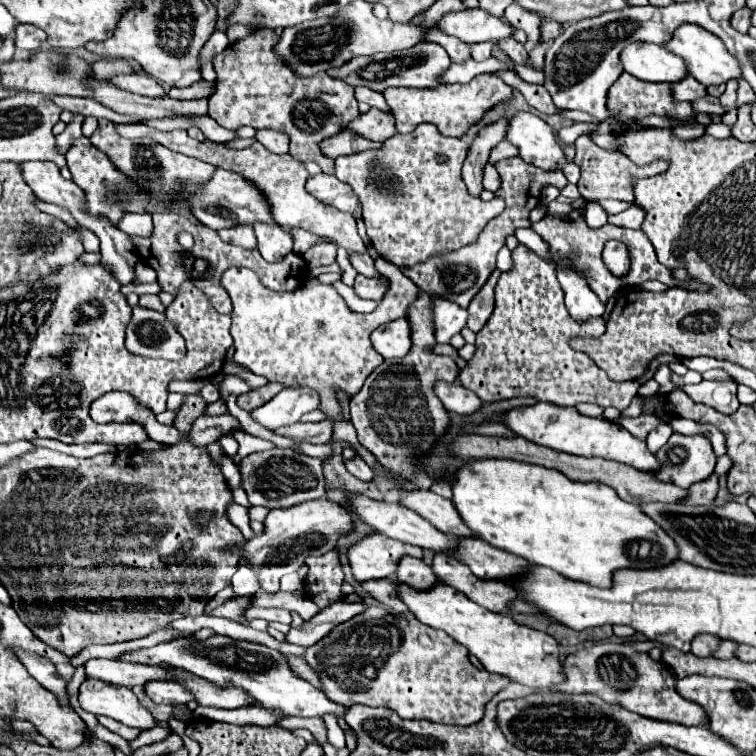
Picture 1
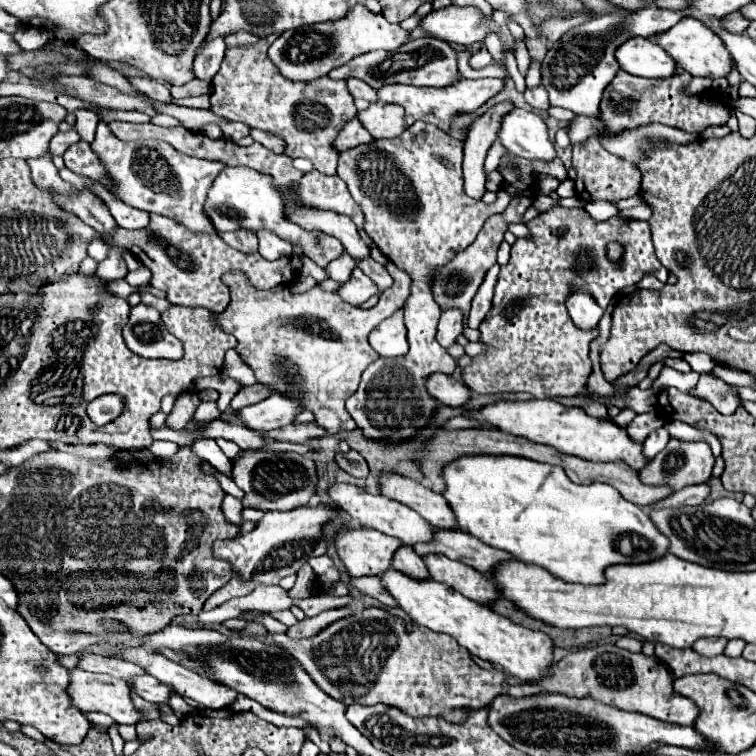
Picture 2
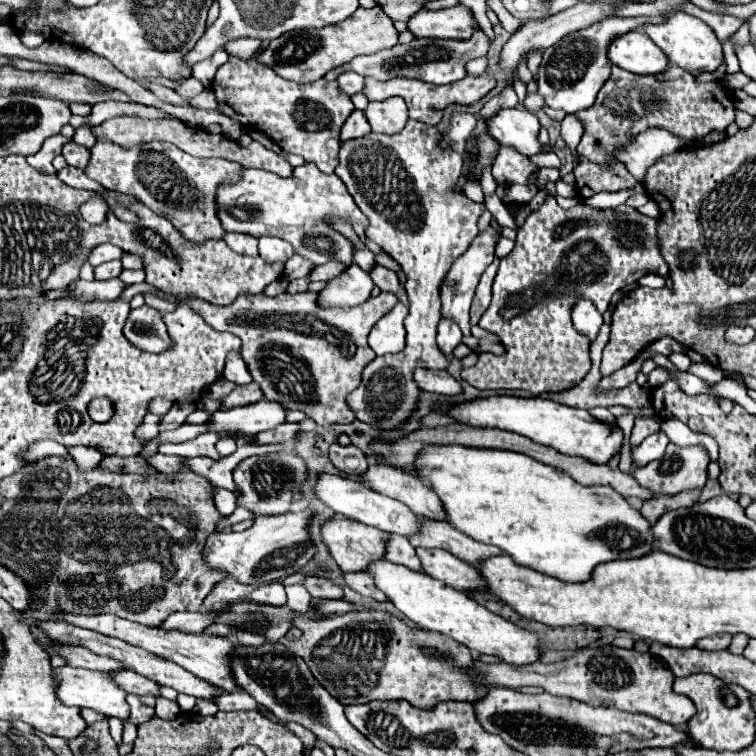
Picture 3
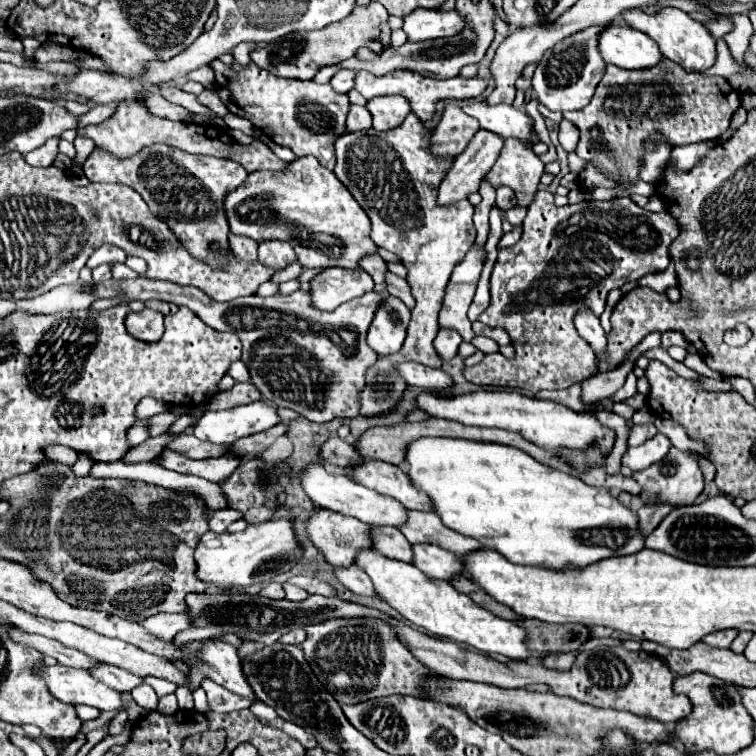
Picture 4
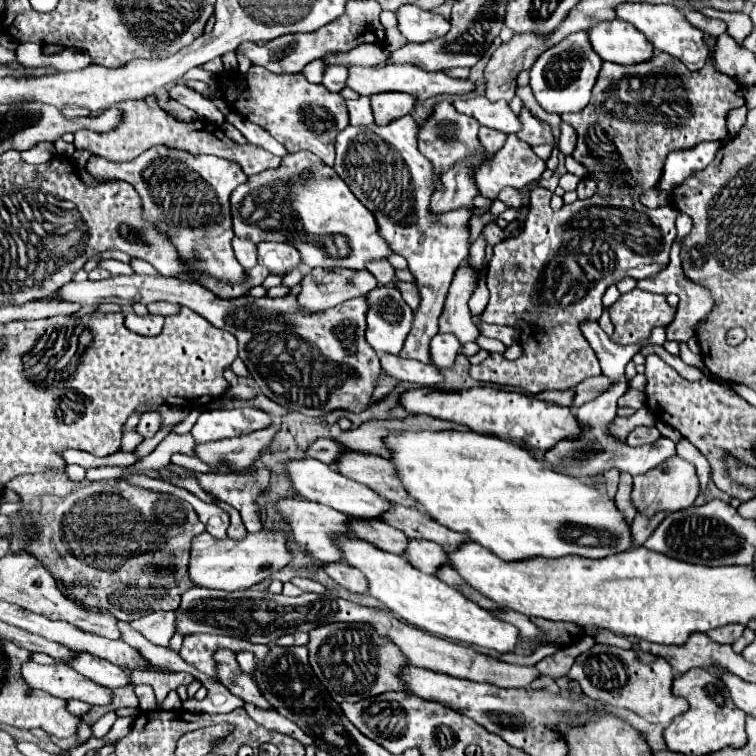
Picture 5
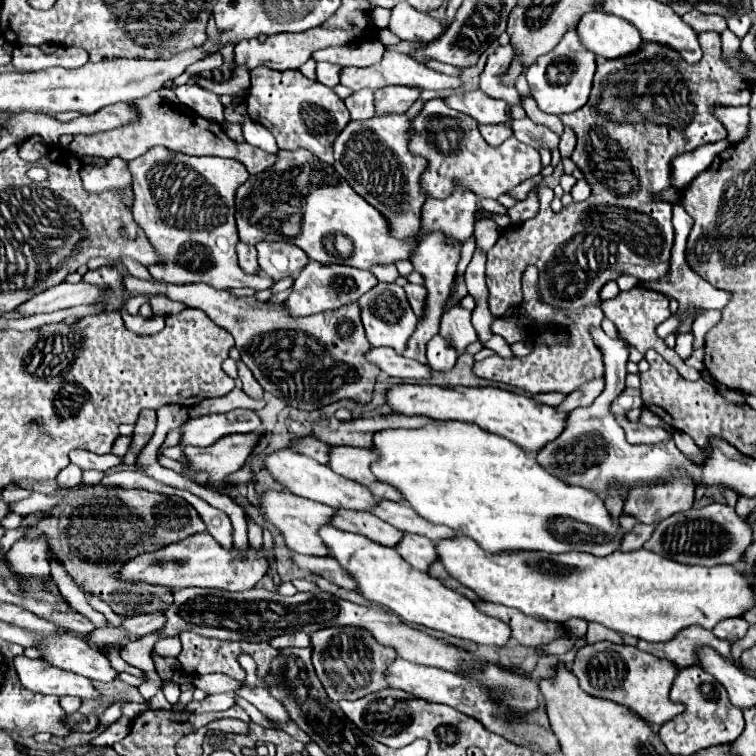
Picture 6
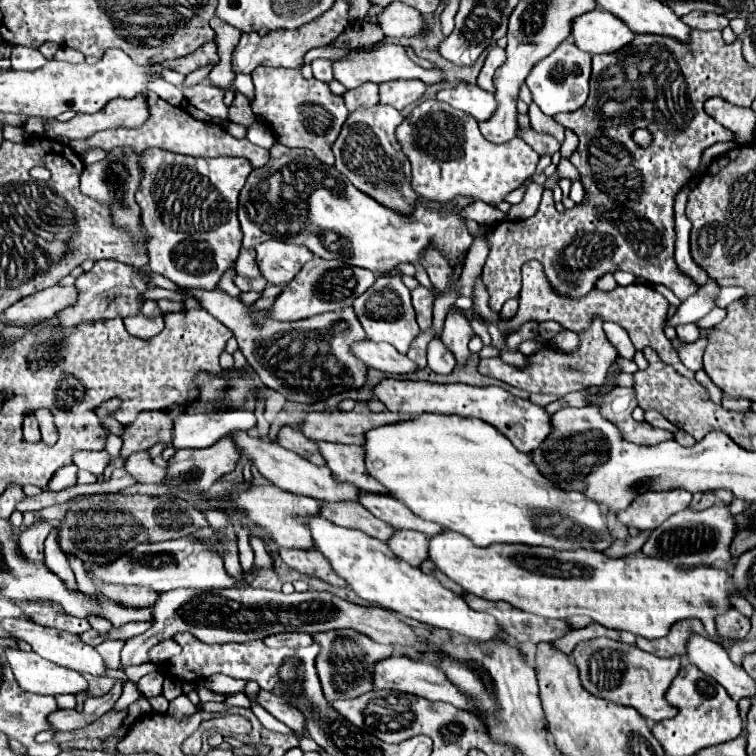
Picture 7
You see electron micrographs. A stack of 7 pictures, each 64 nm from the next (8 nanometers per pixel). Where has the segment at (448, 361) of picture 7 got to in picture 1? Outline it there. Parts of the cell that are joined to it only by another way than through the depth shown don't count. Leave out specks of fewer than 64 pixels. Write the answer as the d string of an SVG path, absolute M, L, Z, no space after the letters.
M434 298L434 328L436 328L434 336L436 336L436 342L448 344L450 338L466 326L466 318L468 318L468 312L464 308L460 308L458 304L442 300L442 298Z

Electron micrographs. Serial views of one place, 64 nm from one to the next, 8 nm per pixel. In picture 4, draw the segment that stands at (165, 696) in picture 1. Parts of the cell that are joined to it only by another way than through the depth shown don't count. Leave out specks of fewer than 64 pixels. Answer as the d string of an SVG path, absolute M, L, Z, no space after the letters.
M96 664L88 672L92 672L92 676L96 676L96 680L104 680L104 684L108 684L120 692L132 690L138 684L142 684L140 676L134 676L132 672L126 672L122 668L110 666L110 664Z

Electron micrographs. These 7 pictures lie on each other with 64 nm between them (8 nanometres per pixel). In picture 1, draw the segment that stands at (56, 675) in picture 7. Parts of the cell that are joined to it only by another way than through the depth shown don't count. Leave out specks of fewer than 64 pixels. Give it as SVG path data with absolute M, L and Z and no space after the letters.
M86 678L80 684L78 702L82 710L90 714L110 716L122 722L124 726L134 726L140 730L154 728L152 714L138 702L138 698L126 686L96 678Z

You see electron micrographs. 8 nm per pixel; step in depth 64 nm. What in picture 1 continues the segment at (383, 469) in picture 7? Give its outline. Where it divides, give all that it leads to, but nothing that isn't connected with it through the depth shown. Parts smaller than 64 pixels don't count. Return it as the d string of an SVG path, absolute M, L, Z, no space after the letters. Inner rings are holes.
M470 460L464 464L464 470L454 472L452 504L464 524L488 544L504 548L530 564L552 568L568 580L598 588L610 588L612 572L618 568L658 568L678 558L674 540L646 516L640 506L624 502L608 484L572 482L562 472L536 464L520 464L516 460ZM642 540L650 544L648 554L638 554Z

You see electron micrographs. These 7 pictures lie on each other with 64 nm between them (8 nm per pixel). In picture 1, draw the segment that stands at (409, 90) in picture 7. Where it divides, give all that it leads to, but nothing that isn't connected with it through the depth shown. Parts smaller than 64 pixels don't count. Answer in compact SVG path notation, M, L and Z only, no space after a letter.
M370 108L368 112L360 114L356 120L348 124L348 128L356 134L362 134L364 138L384 142L386 138L394 136L396 130L396 118L392 112L380 112L378 108Z

